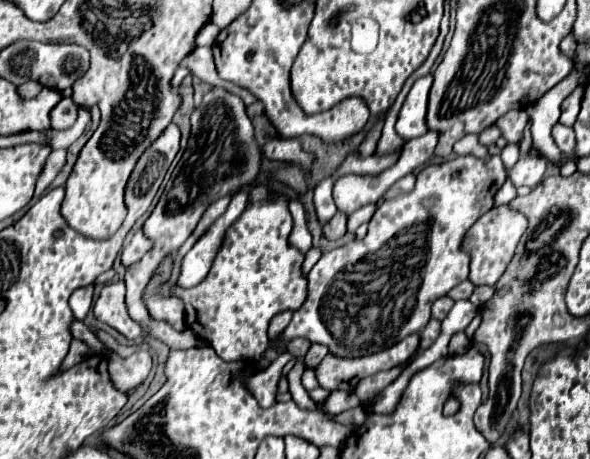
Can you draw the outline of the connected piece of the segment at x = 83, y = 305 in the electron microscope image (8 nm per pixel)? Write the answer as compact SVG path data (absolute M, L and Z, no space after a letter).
M85 285L85 287L79 287L77 291L73 291L69 305L71 305L75 319L85 319L87 311L91 309L91 301L93 301L93 285Z

